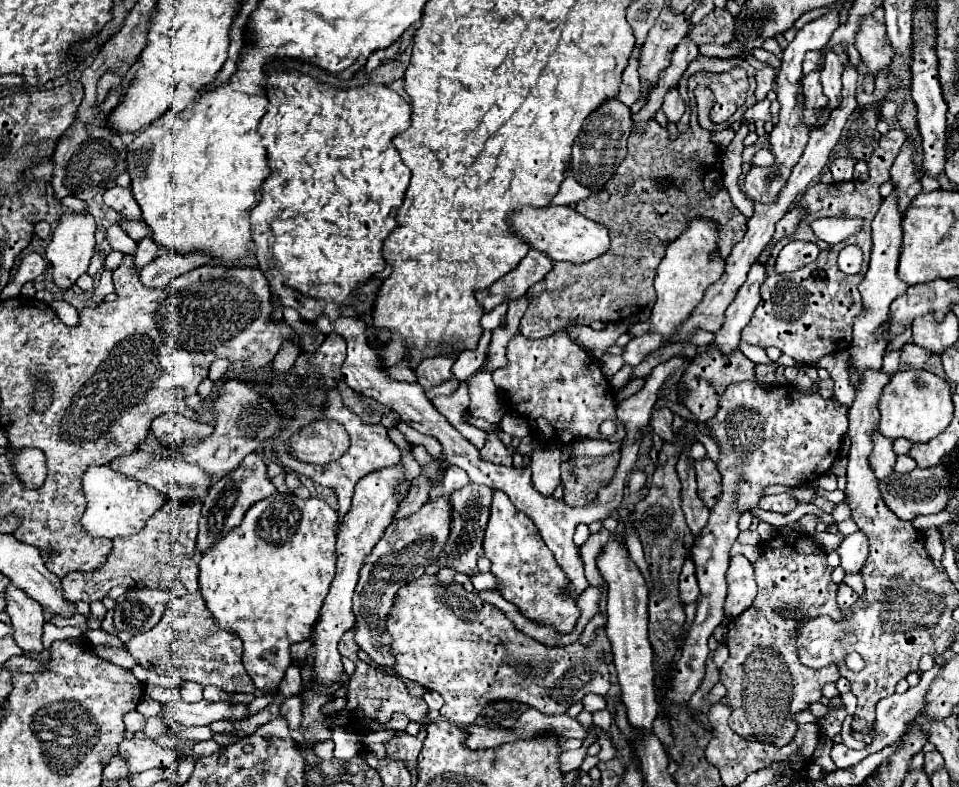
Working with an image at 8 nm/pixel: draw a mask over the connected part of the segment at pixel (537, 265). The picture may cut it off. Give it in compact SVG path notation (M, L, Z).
M530 249L528 255L518 263L516 269L506 273L506 277L498 279L490 289L480 291L476 297L484 311L492 311L500 303L514 301L518 297L524 297L526 291L536 283L546 277L546 273L554 267L550 257L544 253L538 253L538 249Z

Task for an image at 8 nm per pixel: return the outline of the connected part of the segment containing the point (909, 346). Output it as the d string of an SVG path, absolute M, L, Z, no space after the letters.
M906 343L900 351L900 363L910 365L914 369L922 369L922 365L926 363L928 357L930 357L930 353L924 347L914 345L914 343Z

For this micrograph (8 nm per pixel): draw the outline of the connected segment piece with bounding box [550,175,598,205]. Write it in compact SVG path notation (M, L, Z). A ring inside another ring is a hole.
M568 175L562 185L560 185L560 191L558 195L552 199L550 205L570 205L570 203L578 203L578 201L584 201L588 197L594 197L598 195L598 189L586 189L582 187L580 183L574 181L572 175Z

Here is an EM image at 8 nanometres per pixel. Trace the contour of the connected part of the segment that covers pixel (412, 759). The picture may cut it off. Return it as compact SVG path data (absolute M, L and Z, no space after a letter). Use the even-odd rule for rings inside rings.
M420 725L418 737L412 737L406 731L392 731L392 729L386 729L386 731L394 733L392 741L384 743L388 757L406 763L410 767L410 771L418 771L418 753L422 749L422 739L426 737L426 727Z

